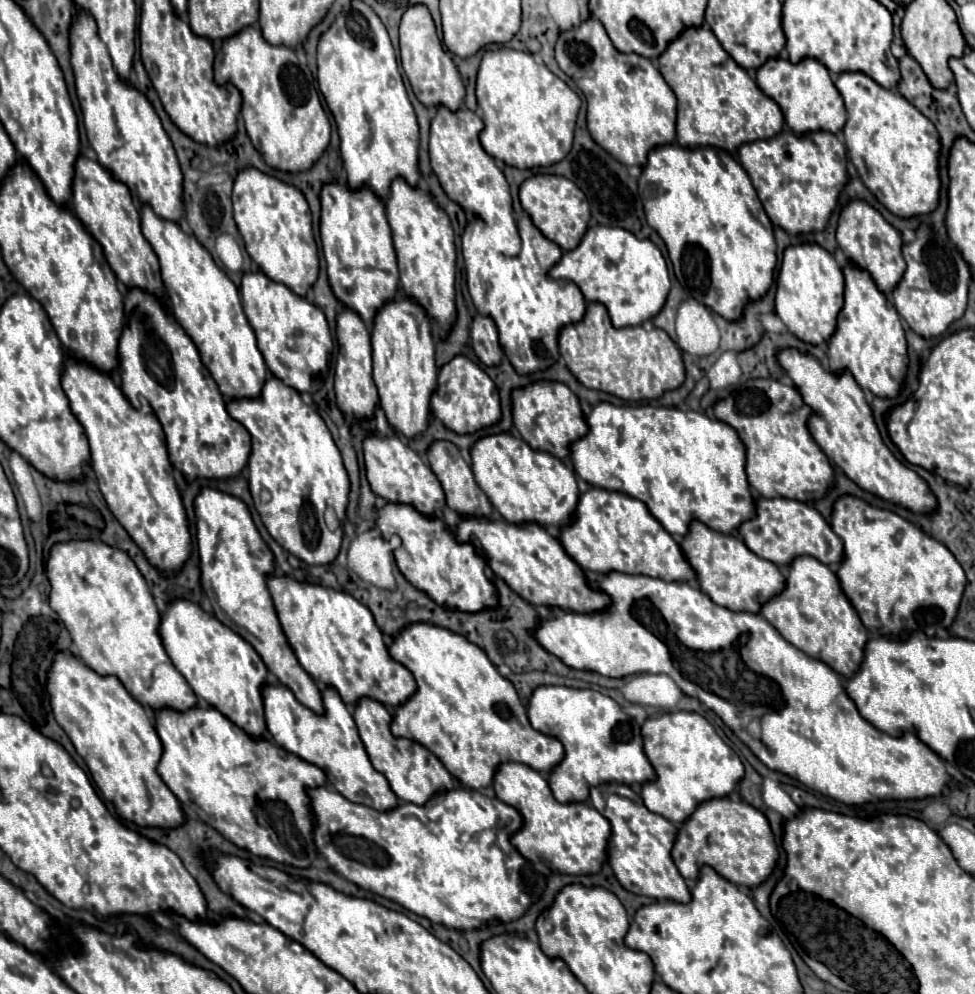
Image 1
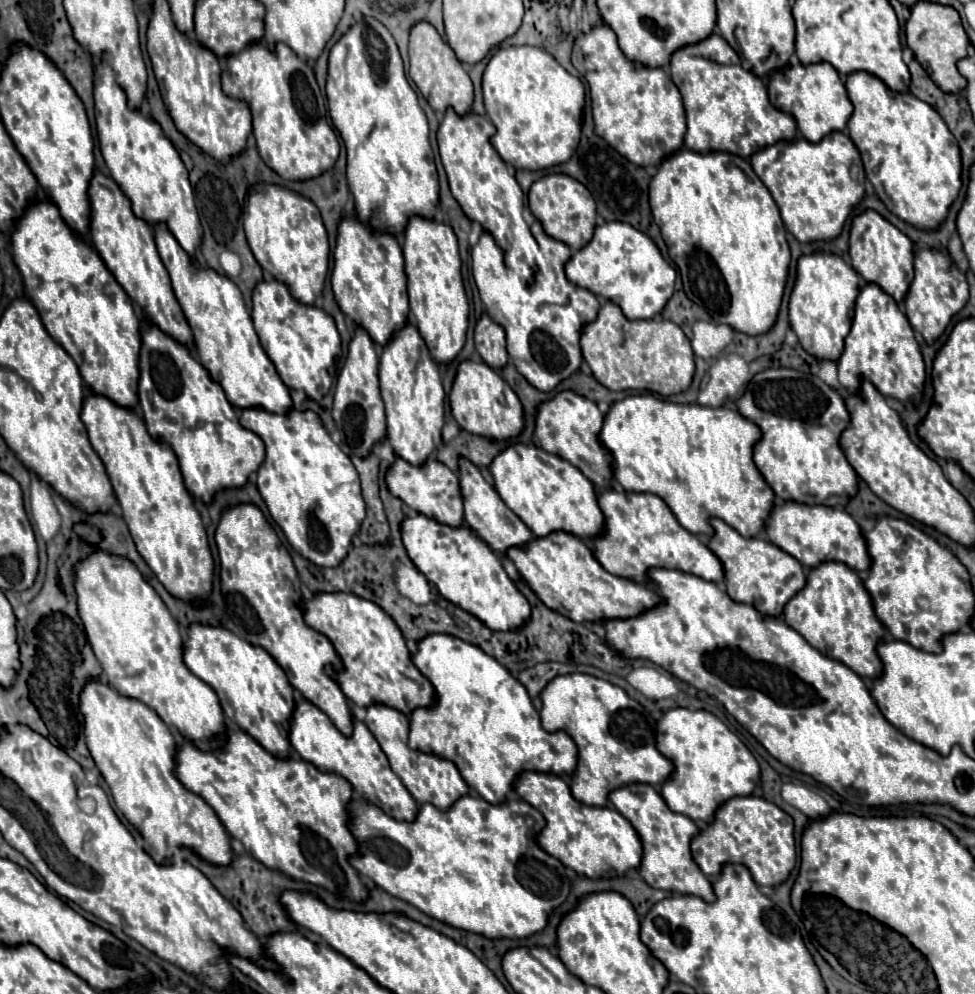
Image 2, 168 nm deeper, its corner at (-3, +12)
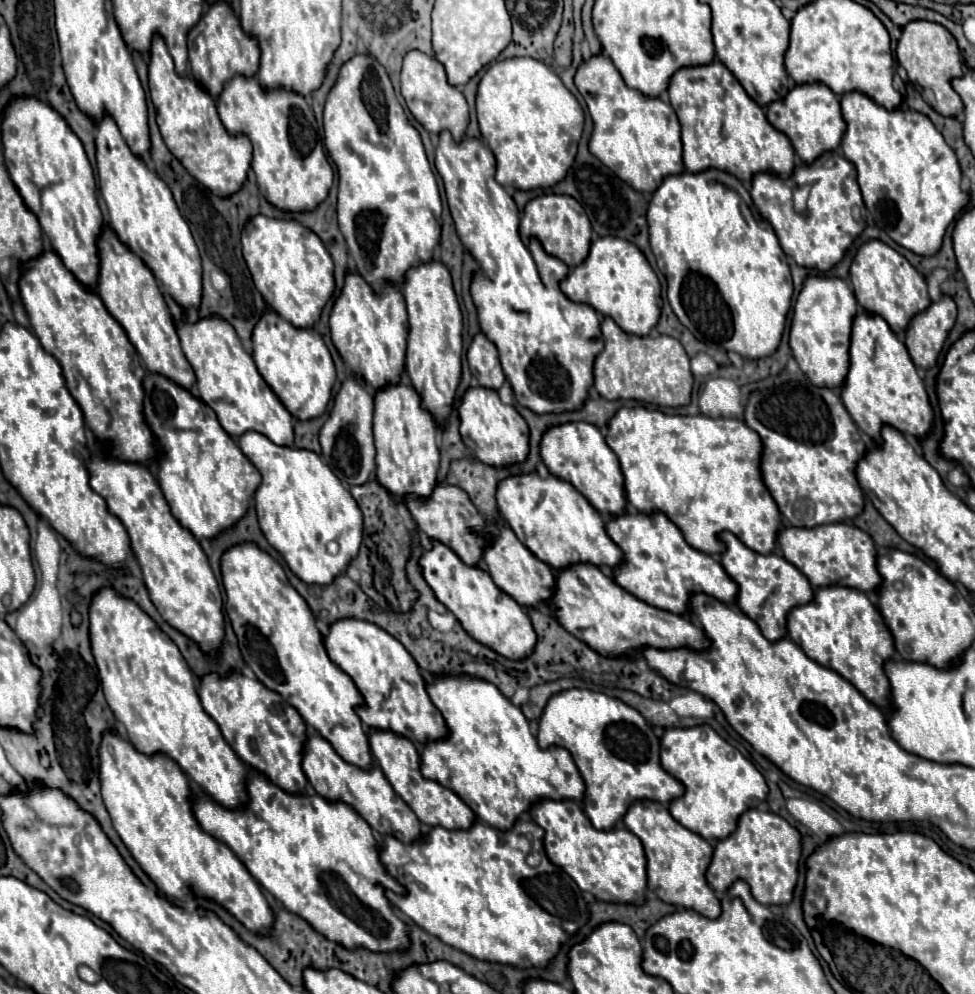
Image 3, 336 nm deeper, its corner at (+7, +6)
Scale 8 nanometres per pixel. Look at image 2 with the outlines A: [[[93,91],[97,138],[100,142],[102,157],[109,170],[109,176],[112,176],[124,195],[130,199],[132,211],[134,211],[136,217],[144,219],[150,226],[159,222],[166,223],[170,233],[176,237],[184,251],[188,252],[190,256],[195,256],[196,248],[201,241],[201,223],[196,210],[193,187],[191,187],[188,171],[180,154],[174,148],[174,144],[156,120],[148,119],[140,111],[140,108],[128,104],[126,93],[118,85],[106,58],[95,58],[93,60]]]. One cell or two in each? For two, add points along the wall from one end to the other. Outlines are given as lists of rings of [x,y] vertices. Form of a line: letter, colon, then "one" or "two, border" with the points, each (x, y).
A: one

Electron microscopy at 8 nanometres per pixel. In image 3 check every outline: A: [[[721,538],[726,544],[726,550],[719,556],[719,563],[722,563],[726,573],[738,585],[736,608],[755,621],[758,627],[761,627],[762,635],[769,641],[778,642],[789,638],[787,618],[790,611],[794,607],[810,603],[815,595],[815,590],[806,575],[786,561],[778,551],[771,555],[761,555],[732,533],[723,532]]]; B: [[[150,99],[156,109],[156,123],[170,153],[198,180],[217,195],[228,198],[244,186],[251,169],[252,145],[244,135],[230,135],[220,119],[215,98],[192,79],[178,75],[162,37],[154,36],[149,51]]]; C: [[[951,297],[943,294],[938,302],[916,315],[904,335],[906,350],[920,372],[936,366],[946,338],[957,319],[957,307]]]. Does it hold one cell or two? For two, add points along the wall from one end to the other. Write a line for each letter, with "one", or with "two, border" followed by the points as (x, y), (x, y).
A: one
B: one
C: one

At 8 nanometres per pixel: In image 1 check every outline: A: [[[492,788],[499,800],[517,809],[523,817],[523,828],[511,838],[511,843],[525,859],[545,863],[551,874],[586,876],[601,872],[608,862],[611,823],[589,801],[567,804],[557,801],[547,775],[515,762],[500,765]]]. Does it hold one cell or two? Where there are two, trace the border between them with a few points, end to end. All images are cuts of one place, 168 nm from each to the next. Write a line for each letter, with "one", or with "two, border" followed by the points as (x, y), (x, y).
A: one

